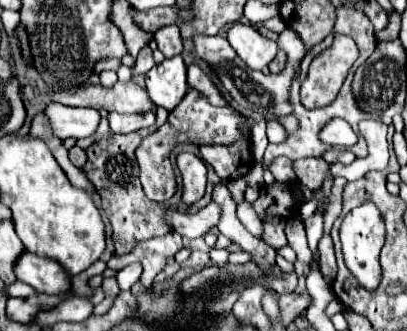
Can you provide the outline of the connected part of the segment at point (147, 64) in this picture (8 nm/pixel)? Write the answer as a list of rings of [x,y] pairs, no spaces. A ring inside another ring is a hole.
[[[149,46],[141,48],[141,52],[139,52],[139,56],[137,56],[137,62],[135,62],[135,68],[133,68],[133,76],[145,74],[147,70],[153,68],[153,64],[155,64],[155,60],[153,60],[153,50],[151,50]]]

